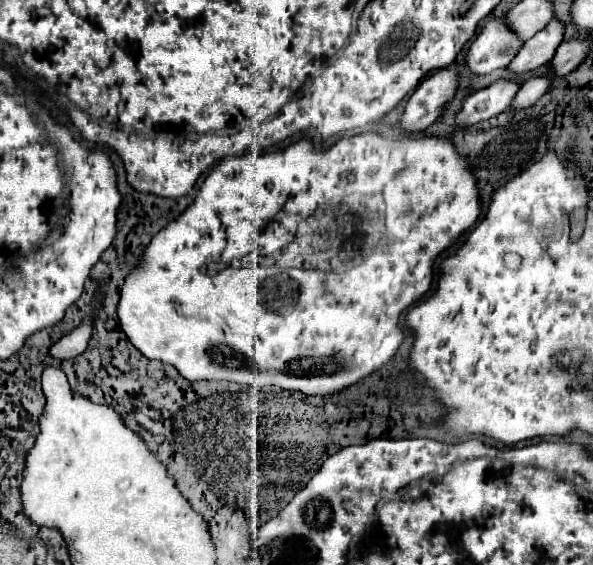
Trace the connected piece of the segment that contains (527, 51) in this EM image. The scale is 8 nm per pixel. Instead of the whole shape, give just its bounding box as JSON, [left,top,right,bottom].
[510,18,564,72]

